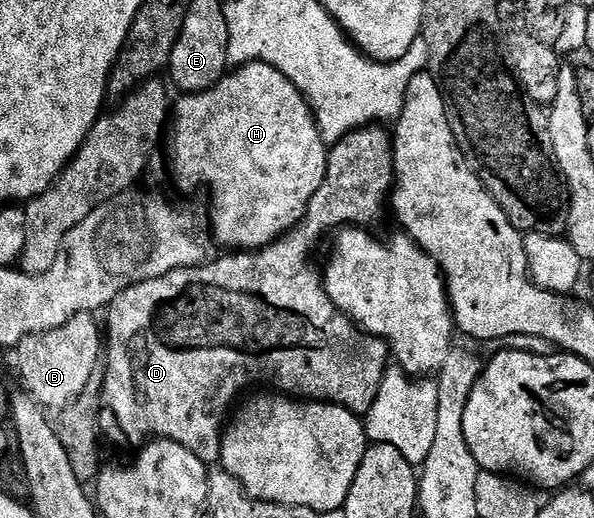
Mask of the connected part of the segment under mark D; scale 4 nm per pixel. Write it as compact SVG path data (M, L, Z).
M368 126L358 128L350 132L338 142L330 145L327 153L327 169L325 178L313 194L309 202L307 212L302 220L291 229L285 236L280 236L273 244L258 250L239 250L234 254L227 254L224 260L212 259L204 262L197 268L175 268L169 274L161 278L146 280L144 284L129 286L121 294L117 294L115 301L106 309L107 324L105 320L105 371L103 372L103 394L100 409L100 431L115 444L129 444L132 448L142 447L149 439L173 440L185 446L185 450L193 450L197 458L208 466L220 463L223 455L223 434L225 419L223 415L232 411L231 403L242 394L246 388L254 384L272 384L272 389L286 394L292 398L306 398L311 402L326 402L336 404L345 410L354 412L356 416L363 418L373 402L377 402L377 394L381 390L383 376L389 367L389 349L385 341L379 336L371 336L353 320L348 320L344 312L340 312L329 298L327 289L323 286L323 278L320 269L310 268L311 260L307 255L311 252L311 244L315 244L322 238L323 232L334 233L348 226L370 229L383 216L383 211L388 211L389 197L395 186L395 145L390 131L383 126Z

